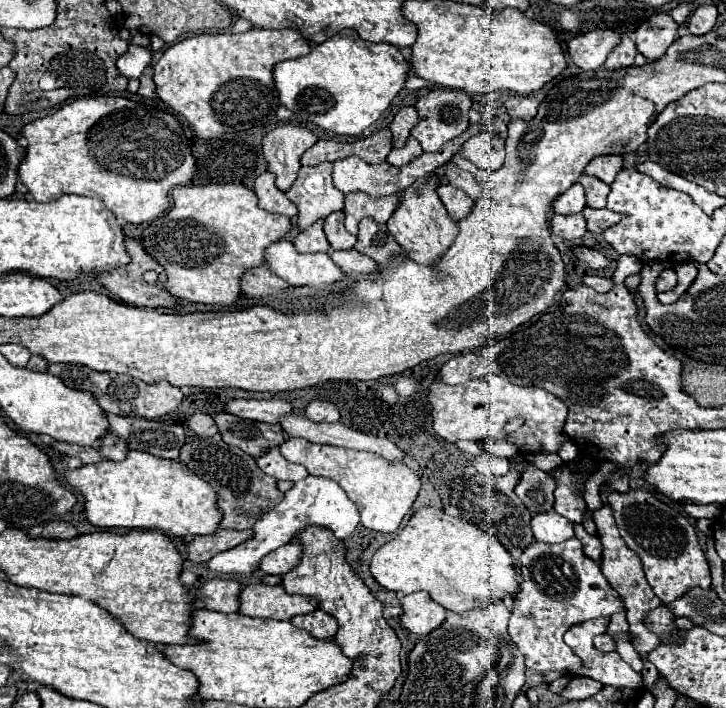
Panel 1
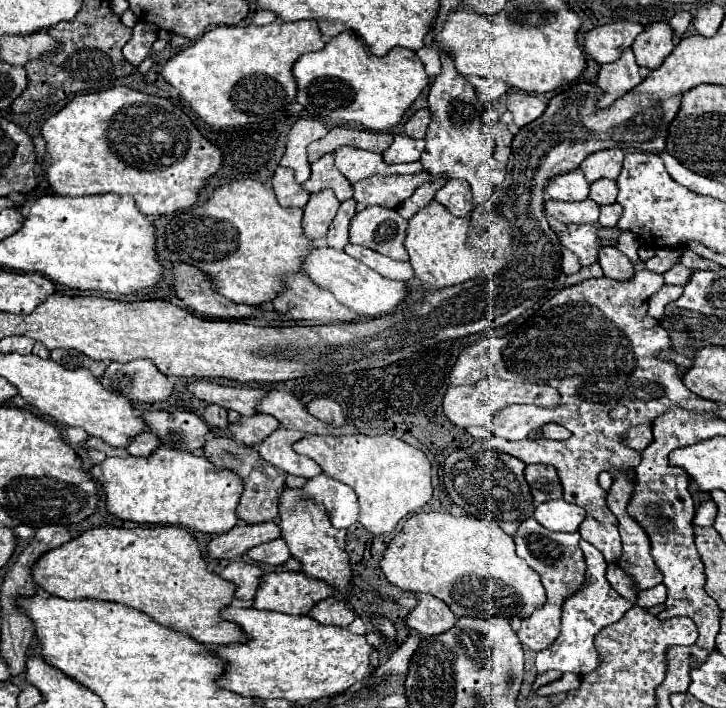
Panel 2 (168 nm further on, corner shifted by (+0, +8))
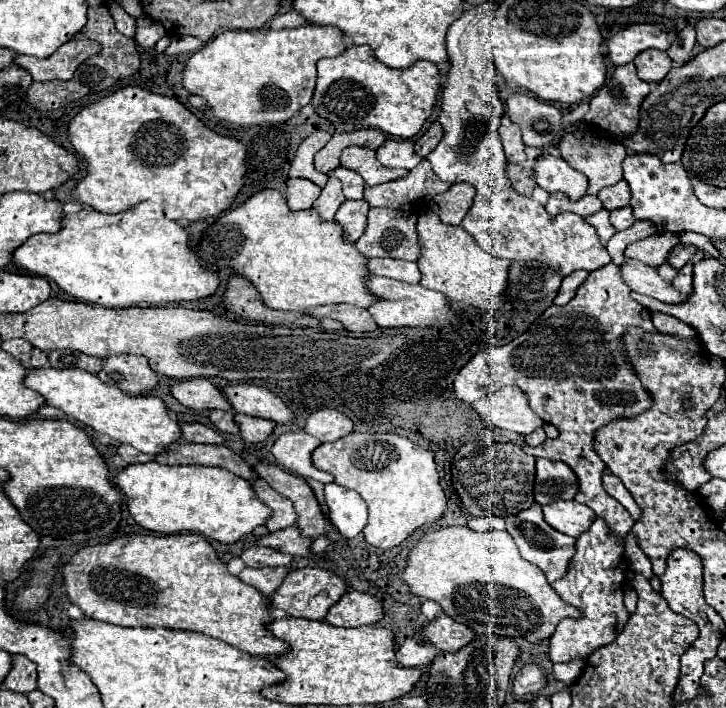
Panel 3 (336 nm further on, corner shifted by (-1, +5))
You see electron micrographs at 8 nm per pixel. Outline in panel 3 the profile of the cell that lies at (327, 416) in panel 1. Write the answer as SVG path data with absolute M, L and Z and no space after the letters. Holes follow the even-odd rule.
M321 408L307 418L305 430L319 442L335 442L353 432L353 422L335 408Z

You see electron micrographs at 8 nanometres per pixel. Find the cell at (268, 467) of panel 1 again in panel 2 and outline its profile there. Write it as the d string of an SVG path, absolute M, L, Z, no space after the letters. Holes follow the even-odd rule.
M284 427L276 429L272 435L268 435L260 447L258 453L272 465L276 465L278 469L290 473L290 475L300 475L300 477L314 477L318 473L322 473L320 465L304 455L298 455L292 451L292 443L302 439L304 433L298 431L288 431Z

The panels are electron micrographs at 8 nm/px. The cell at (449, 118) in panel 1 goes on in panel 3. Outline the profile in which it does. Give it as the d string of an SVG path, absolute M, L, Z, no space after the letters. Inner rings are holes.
M493 2L465 10L447 32L447 52L453 66L441 92L443 112L439 122L443 126L443 140L427 160L441 180L451 184L467 182L477 188L471 212L465 216L461 226L487 254L521 264L537 260L561 276L575 270L593 272L611 262L609 252L599 244L595 228L571 212L561 212L557 216L547 214L543 204L515 192L507 178L507 160L499 138L503 104L489 78L491 58L481 44L481 30L493 20L497 8L499 4Z

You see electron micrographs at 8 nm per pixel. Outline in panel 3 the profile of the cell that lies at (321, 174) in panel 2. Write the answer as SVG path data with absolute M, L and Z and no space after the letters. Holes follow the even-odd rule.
M339 166L337 170L329 172L329 176L335 176L335 178L341 180L345 198L349 198L349 200L359 200L359 198L363 198L363 190L365 190L367 184L365 184L365 180L363 180L359 174L355 174L353 170L347 170L347 168Z

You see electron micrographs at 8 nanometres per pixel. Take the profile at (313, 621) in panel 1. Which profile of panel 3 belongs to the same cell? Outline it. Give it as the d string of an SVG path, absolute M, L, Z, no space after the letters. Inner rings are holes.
M347 592L327 614L327 622L333 626L357 628L365 624L375 624L383 618L381 600L363 594L363 592Z

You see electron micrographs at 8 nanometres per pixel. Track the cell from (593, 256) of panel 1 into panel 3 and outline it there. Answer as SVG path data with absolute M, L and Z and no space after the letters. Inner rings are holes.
M625 260L621 266L621 276L631 286L631 290L657 298L665 304L679 304L687 298L673 286L673 282L663 280L657 274L657 268L651 268L639 260Z

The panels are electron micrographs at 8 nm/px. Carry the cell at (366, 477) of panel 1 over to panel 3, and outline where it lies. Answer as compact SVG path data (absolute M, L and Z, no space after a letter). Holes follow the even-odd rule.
M353 432L335 442L321 444L313 452L313 464L329 472L339 486L355 490L367 502L369 524L363 534L377 548L387 550L399 546L417 528L437 522L447 508L447 496L439 482L433 452L399 434Z

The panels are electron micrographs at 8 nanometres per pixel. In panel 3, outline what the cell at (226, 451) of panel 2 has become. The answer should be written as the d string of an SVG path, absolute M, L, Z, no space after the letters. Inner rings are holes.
M263 478L255 480L253 488L255 488L257 496L273 510L273 516L267 522L267 528L271 532L277 532L277 530L283 530L287 526L295 526L297 524L297 512L295 512L295 508L293 508L289 498L285 498L279 492L275 492L273 488L269 488L269 484Z

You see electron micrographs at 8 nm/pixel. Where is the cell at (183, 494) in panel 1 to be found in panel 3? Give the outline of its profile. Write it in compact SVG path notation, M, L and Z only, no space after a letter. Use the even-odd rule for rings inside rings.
M133 464L117 474L115 484L127 496L133 520L159 534L193 532L223 544L235 544L271 518L269 506L257 498L251 484L225 468Z

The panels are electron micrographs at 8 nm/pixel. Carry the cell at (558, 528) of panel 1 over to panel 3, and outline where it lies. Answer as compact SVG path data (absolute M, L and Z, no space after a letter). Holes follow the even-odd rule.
M575 500L551 502L551 504L543 506L543 514L545 514L547 524L551 524L561 534L567 534L573 538L587 532L587 528L595 520L595 512L589 506L583 506Z

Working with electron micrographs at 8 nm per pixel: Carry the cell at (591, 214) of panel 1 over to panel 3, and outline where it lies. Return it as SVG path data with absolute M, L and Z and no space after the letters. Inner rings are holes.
M625 206L625 208L617 208L611 212L611 224L619 230L627 230L629 226L633 226L635 218L633 218L633 208Z

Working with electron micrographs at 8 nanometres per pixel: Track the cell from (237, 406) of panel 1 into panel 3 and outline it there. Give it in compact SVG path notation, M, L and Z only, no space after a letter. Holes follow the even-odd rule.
M191 378L175 382L171 386L171 396L183 406L193 410L213 410L213 408L231 410L227 398L223 398L219 388L213 386L207 378Z

